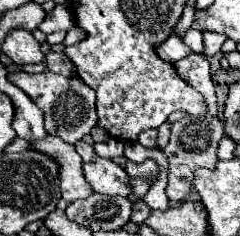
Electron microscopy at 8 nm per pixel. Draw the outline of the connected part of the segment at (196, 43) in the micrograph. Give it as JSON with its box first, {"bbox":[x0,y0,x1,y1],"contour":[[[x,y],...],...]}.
{"bbox":[183,29,203,53],"contour":[[[189,29],[189,31],[185,33],[183,41],[185,41],[185,45],[191,47],[195,53],[203,53],[203,35],[201,35],[201,31]]]}

